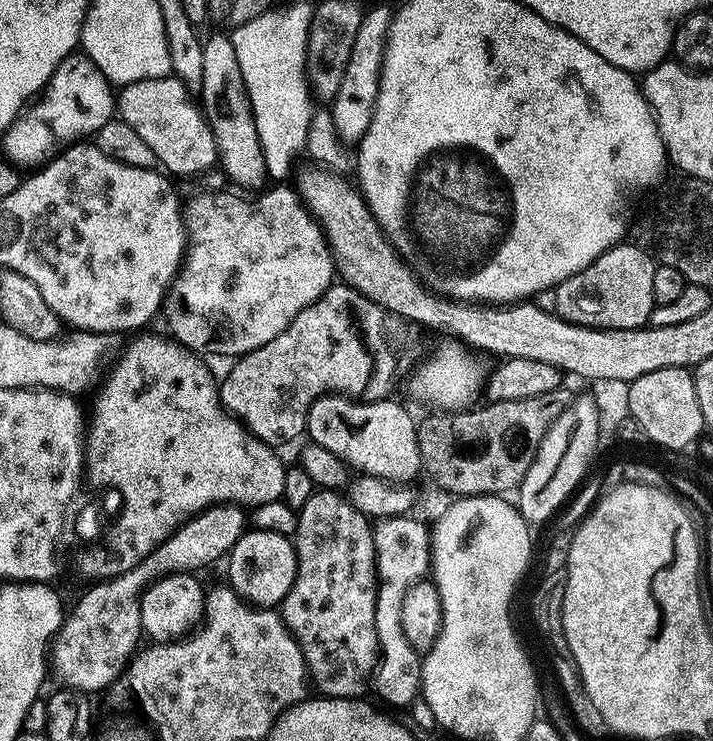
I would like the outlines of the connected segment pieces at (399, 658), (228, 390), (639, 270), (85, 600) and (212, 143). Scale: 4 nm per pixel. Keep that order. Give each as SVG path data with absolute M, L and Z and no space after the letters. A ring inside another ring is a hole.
M423 519L412 524L412 544L408 544L408 556L404 556L404 560L396 556L396 548L392 548L392 544L388 544L388 556L384 556L384 592L380 592L380 625L376 627L379 653L370 680L377 694L396 708L406 707L422 692L422 660L410 642L406 642L406 634L400 625L400 607L410 582L427 577L431 563L432 537L429 525Z
M333 283L322 296L302 309L274 342L258 346L258 350L247 352L233 363L236 365L218 388L221 405L232 416L242 418L259 440L279 445L279 440L288 438L288 428L292 428L288 384L292 384L292 376L300 372L300 364L292 364L292 360L312 360L312 368L328 368L328 372L344 384L344 394L363 397L363 392L373 383L368 376L367 348L372 348L372 356L376 356L376 348L380 348L380 336L372 336L372 324L376 324L376 328L386 327L383 309L347 284ZM360 332L364 332L364 340L360 340ZM320 356L324 356L324 364L320 364Z
M621 242L612 245L611 248L605 250L601 256L594 258L589 265L586 265L582 270L578 270L573 273L570 278L566 278L561 281L560 284L556 285L554 289L554 295L556 295L556 308L554 307L555 315L559 316L562 320L569 320L571 324L581 324L587 328L641 328L648 321L648 315L652 313L652 309L656 304L654 298L654 270L658 267L657 261L653 259L651 255L647 256L644 252L645 249L641 247L639 243L633 242L633 244L627 244L627 242Z
M129 575L97 581L89 592L80 596L80 601L65 615L59 632L50 645L50 668L61 681L61 685L85 694L93 694L99 687L106 689L113 685L127 667L132 655L133 642L138 639L141 585L130 582Z
M175 74L130 82L118 92L119 119L125 120L150 146L159 167L173 177L204 172L218 160L216 135L212 132L205 109L197 101L196 105L188 92L191 92L189 85Z

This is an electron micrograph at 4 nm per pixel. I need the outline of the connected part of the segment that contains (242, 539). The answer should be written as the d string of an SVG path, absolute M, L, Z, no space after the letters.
M253 527L240 535L232 551L227 555L226 563L229 576L227 579L231 587L245 600L258 606L276 606L284 599L295 580L296 549L289 537L265 528Z

